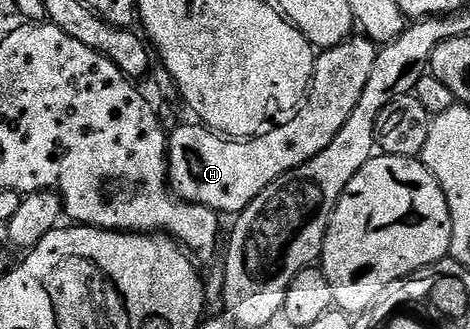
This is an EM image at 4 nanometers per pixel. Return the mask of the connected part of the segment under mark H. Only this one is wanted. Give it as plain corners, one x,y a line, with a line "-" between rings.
352,37
341,45
326,48
316,58
315,75
305,102
295,113
299,115
292,114
288,123
272,126
266,133
242,140
224,137
194,122
184,122
174,128
167,141
167,177
171,190
186,203
208,207
223,217
238,216
253,200
261,197
277,177
317,157
317,153
341,133
345,121
349,121
349,113
353,113
357,101
361,101
369,73
373,73
376,54
376,44
366,37

